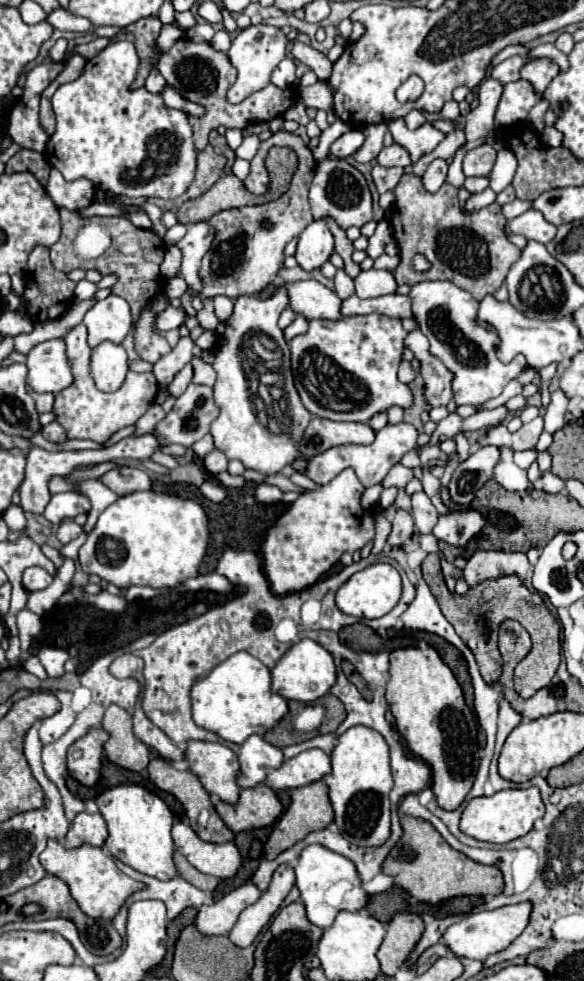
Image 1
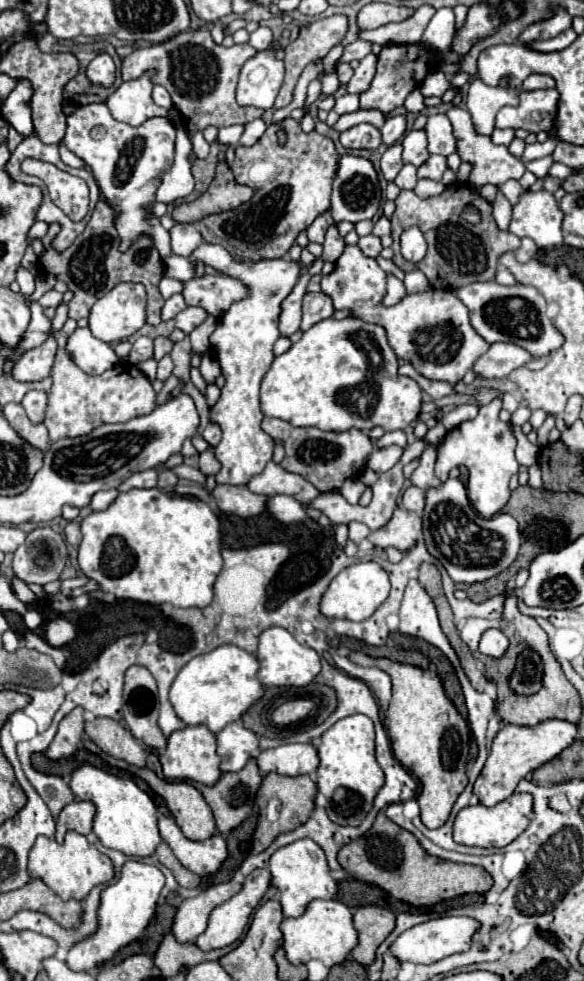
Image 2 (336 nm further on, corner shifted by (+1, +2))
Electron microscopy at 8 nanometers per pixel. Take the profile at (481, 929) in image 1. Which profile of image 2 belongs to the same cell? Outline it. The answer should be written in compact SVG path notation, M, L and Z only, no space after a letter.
M443 916L435 918L435 920L429 920L429 922L423 922L423 924L417 924L417 926L405 930L393 942L391 952L401 962L409 960L409 962L419 962L419 964L433 964L437 960L443 960L445 956L469 950L471 942L473 942L473 936L479 932L479 928L481 928L481 924L475 918L469 918L469 916Z

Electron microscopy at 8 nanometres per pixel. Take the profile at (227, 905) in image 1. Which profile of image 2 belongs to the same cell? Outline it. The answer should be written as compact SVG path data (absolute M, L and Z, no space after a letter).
M231 880L225 884L215 884L203 890L195 898L183 900L171 928L173 936L179 942L195 942L197 936L201 936L201 932L205 932L207 928L209 912L213 912L213 908L221 906L225 900L235 896L239 890L241 890L241 884Z

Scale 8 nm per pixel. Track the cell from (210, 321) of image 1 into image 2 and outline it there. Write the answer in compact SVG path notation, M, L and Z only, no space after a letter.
M175 224L169 234L173 252L193 252L201 244L201 234L195 224Z

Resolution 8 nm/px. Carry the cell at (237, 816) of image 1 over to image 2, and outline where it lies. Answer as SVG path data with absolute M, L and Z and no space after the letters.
M251 758L243 770L223 774L215 786L203 786L197 782L193 786L211 806L217 830L229 832L249 816L261 780L263 776L257 768L257 760Z

